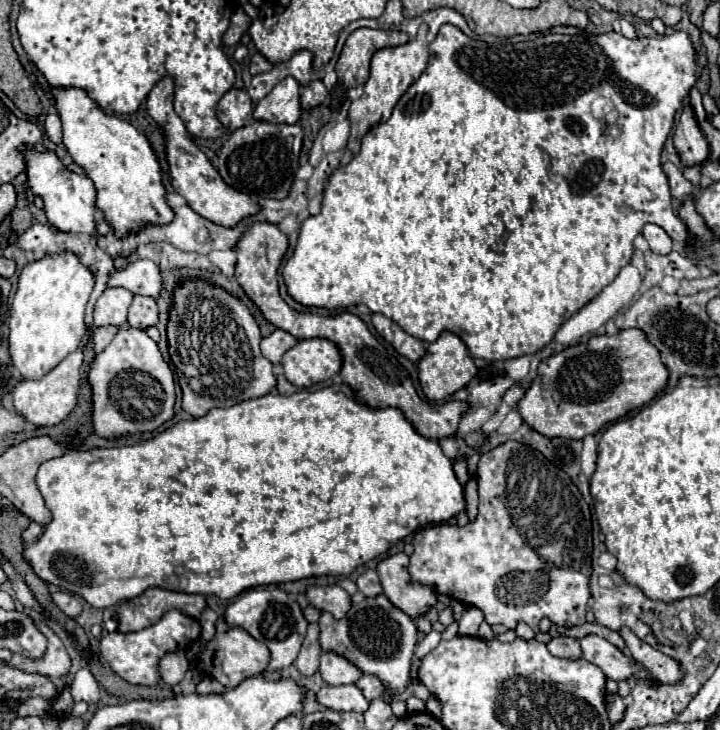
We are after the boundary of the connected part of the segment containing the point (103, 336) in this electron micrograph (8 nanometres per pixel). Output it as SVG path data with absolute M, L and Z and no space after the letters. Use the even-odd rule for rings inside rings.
M115 326L95 328L95 332L93 332L93 350L99 354L99 352L113 340L115 334L117 334L117 328L115 328Z

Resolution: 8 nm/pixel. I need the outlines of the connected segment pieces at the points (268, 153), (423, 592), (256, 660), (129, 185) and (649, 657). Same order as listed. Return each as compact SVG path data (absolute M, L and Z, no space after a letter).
M253 122L231 132L229 140L221 146L217 158L217 170L221 178L235 190L255 194L259 198L281 200L289 196L293 176L299 168L303 128L299 124L271 124Z
M401 552L379 562L377 572L383 584L383 592L391 600L391 604L417 620L437 606L437 592L431 586L413 582L407 564L409 556Z
M223 618L217 620L215 630L217 632L215 632L215 636L209 642L203 642L199 638L189 648L189 652L193 652L193 656L199 660L197 662L199 670L203 670L209 676L213 676L215 680L219 680L225 688L235 688L245 678L257 676L257 674L261 674L267 668L267 664L269 664L269 650L265 648L265 644L253 640L253 636L249 636L243 628L229 628L229 624L225 624Z
M31 64L31 66L35 70L35 76L37 76L39 84L43 86L43 90L53 92L55 108L57 108L59 118L63 122L63 144L65 144L69 156L73 158L73 162L77 166L81 166L85 170L85 174L95 182L97 208L105 212L105 218L111 224L111 228L115 230L115 236L121 238L121 236L129 234L131 230L137 230L143 224L167 224L167 222L171 222L173 212L165 202L165 188L161 184L161 168L157 164L155 152L151 150L147 138L141 132L137 132L127 120L121 120L115 114L103 112L83 88L53 88L45 80L45 76L41 76L41 70L37 70L35 64Z
M623 628L621 636L627 644L627 650L631 657L635 659L641 666L649 671L651 676L657 676L657 680L661 680L663 684L673 684L677 680L681 680L681 672L679 666L673 658L661 654L659 650L651 648L649 644L641 642L631 630Z

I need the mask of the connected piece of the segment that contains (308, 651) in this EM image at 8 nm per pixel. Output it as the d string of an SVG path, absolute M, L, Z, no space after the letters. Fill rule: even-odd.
M309 624L305 642L301 646L301 652L295 660L297 670L303 676L313 676L319 670L319 656L321 656L321 646L319 646L319 626L317 624Z

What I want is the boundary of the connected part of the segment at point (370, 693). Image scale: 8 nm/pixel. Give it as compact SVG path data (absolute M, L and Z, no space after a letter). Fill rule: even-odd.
M361 676L357 680L357 686L363 690L365 698L367 700L375 700L375 698L383 698L383 692L385 692L385 684L381 684L381 680L377 680L377 676Z

